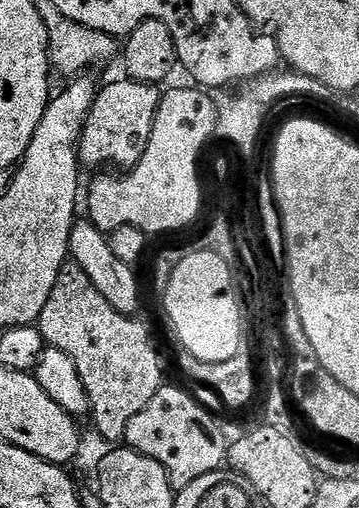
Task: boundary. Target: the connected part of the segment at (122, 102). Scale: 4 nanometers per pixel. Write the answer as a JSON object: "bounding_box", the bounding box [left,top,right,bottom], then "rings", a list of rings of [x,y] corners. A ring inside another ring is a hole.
{"bounding_box":[79,77,161,169],"rings":[[[122,77],[116,83],[100,90],[93,101],[93,109],[87,118],[83,136],[79,142],[79,158],[84,164],[95,169],[116,168],[130,169],[136,167],[145,157],[149,137],[153,133],[153,121],[159,108],[161,91],[150,83],[136,83],[130,77]]]}

